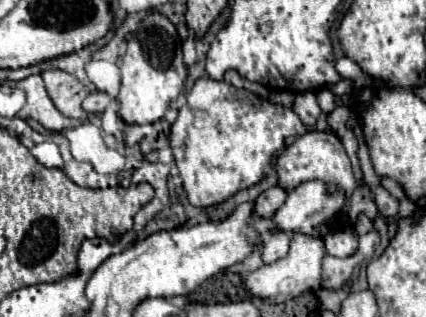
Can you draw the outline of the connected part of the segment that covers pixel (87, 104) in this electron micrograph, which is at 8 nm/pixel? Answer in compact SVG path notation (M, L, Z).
M90 92L82 104L82 108L90 114L100 114L104 112L104 108L112 102L112 98L106 92Z

